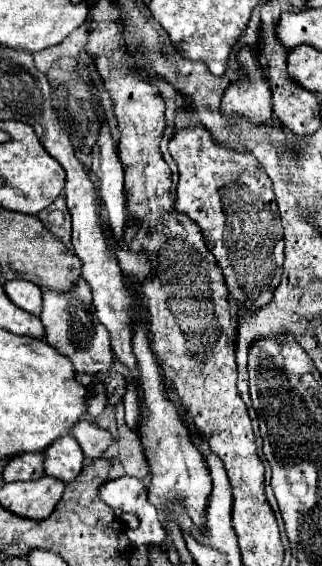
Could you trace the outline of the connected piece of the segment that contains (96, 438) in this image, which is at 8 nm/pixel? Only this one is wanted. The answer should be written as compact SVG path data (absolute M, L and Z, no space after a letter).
M80 420L74 426L72 436L78 440L84 456L90 460L104 456L104 452L114 444L114 436L110 434L110 430L100 428L98 424L86 422L86 420Z

